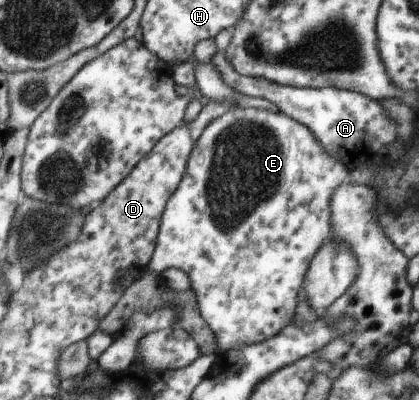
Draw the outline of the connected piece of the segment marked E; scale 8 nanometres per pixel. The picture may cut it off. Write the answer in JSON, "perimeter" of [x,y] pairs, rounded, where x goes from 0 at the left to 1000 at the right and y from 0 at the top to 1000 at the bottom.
{"perimeter":[[[563,268],[511,295],[492,315],[449,395],[442,430],[444,453],[434,453],[434,473],[425,473],[425,493],[415,493],[415,503],[406,503],[406,523],[396,523],[396,553],[387,553],[387,603],[375,603],[377,633],[368,633],[368,653],[358,653],[356,673],[379,685],[401,670],[425,670],[444,680],[468,740],[480,795],[513,838],[516,885],[613,860],[654,843],[695,808],[706,763],[718,745],[721,710],[740,655],[766,620],[771,603],[783,600],[792,588],[790,493],[807,465],[831,453],[833,423],[814,403],[776,383],[742,323],[680,283]]]}

